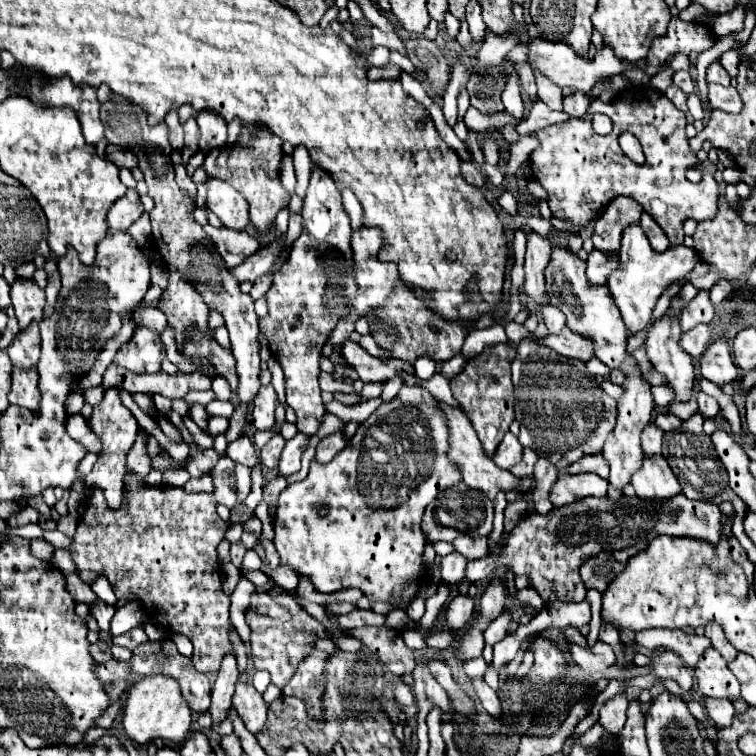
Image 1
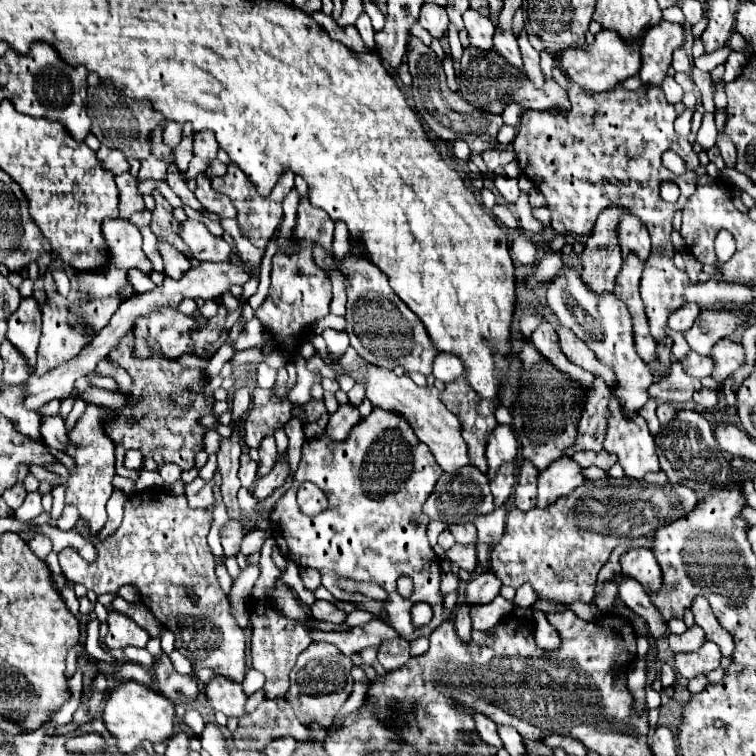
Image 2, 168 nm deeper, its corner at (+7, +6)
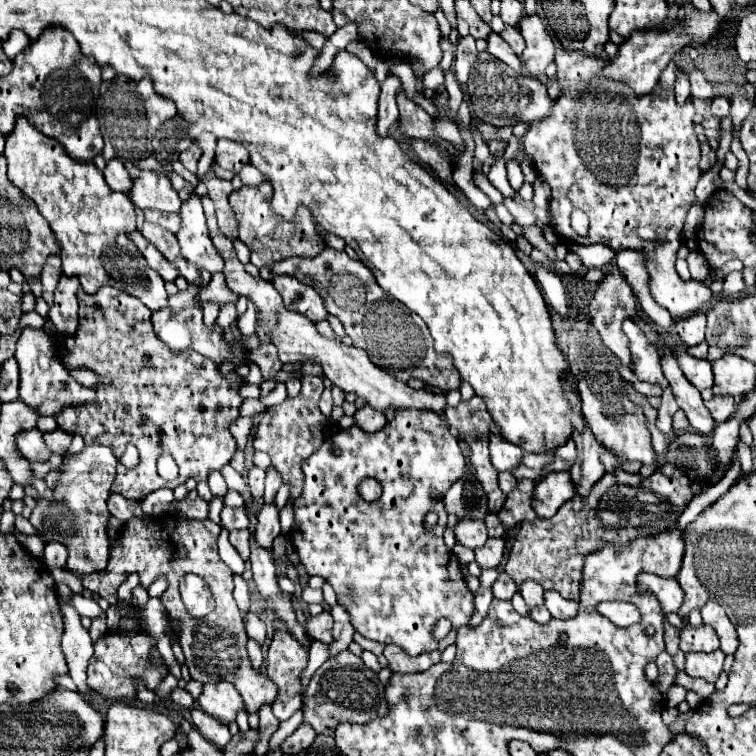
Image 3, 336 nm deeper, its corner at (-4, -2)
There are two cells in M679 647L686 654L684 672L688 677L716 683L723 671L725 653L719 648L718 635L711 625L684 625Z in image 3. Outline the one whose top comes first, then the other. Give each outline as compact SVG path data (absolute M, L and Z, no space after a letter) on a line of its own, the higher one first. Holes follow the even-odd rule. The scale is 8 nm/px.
M684 625L680 632L679 647L685 653L711 653L719 648L719 638L711 625L692 627Z
M720 648L711 653L688 653L686 654L685 669L688 677L705 679L710 683L716 683L722 673L725 653Z

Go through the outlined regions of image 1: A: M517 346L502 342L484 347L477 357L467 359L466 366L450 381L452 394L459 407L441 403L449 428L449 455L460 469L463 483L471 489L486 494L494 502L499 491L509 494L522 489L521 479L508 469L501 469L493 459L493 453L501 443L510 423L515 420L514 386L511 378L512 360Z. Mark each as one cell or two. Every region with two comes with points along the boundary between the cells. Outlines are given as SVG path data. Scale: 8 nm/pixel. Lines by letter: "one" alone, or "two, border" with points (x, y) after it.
A: two, border (459, 406), (471, 423), (483, 449), (492, 456)

